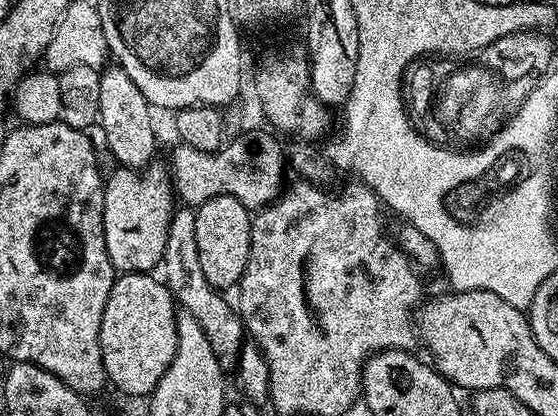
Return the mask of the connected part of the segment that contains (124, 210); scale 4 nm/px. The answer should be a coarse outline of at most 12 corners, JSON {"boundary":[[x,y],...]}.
{"boundary":[[165,164],[119,167],[102,190],[119,274],[163,264],[176,190]]}

